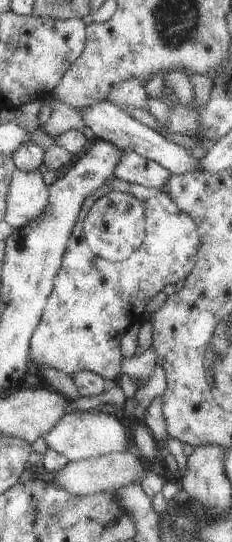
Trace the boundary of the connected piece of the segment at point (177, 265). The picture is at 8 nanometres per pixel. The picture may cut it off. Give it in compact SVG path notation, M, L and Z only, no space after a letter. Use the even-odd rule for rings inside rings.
M112 176L92 195L88 196L81 208L77 224L73 228L68 242L61 270L56 276L52 294L46 303L41 324L34 331L31 340L31 358L40 367L54 367L72 376L80 371L98 373L109 384L117 383L118 376L122 376L121 362L122 340L126 340L126 332L134 328L134 324L145 318L150 312L150 304L170 288L170 284L178 284L185 279L194 268L201 238L193 217L181 210L175 200L164 189L152 189L142 185L135 185L118 177ZM110 191L120 191L135 196L143 206L145 212L144 242L123 261L107 261L93 254L83 235L83 222L90 212L92 202Z

